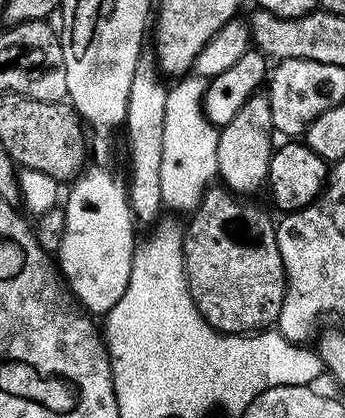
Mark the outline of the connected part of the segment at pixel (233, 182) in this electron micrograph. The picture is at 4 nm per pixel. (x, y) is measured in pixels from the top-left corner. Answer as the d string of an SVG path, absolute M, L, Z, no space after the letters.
M257 92L242 104L230 124L219 127L217 136L217 175L219 181L233 194L241 196L255 195L255 190L265 189L270 160L274 149L274 116L270 116L270 100L267 93Z

